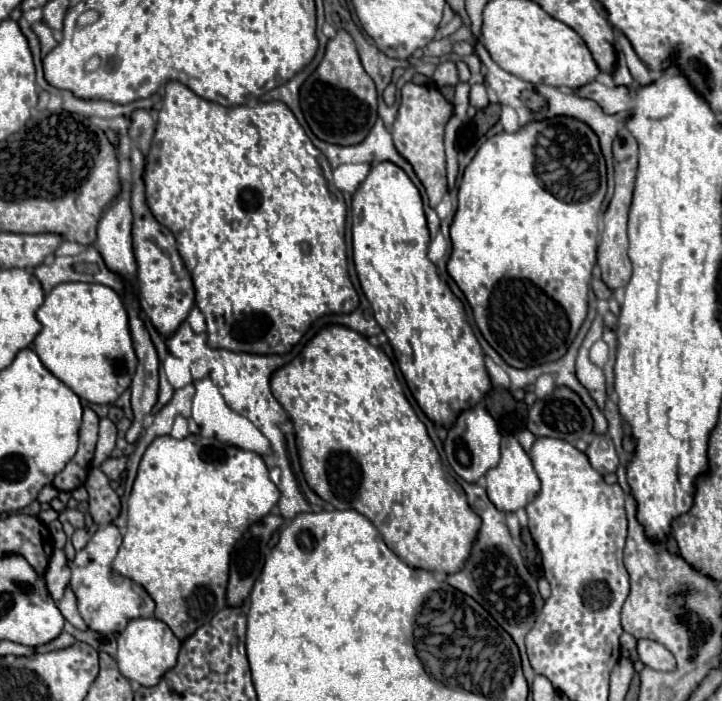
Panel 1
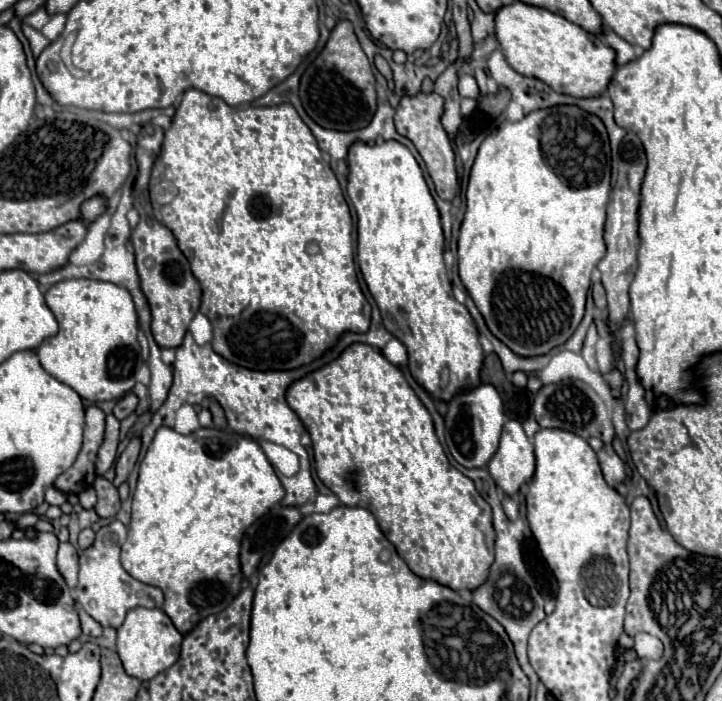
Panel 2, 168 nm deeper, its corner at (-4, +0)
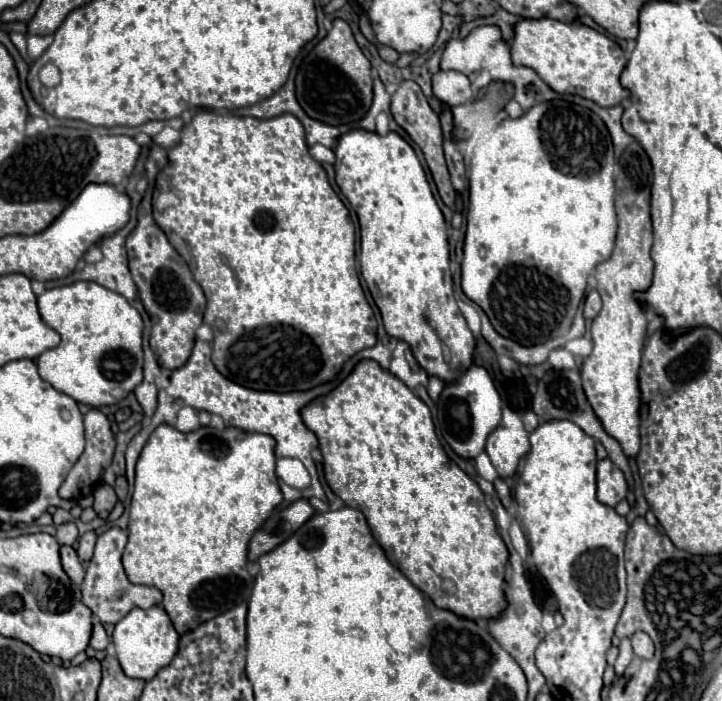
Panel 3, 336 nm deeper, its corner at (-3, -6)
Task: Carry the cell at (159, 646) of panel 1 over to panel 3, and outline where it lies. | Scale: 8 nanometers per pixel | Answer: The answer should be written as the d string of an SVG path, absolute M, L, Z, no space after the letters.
M161 605L151 609L129 611L115 625L115 631L113 631L113 645L115 645L117 659L121 663L121 669L125 671L127 677L143 679L143 681L149 681L151 677L155 677L159 669L171 663L171 659L177 653L177 643L179 643L179 635Z

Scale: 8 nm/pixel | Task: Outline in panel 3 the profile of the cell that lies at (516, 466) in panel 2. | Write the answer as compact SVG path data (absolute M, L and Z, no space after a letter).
M505 409L499 427L489 435L485 447L485 453L489 455L501 479L513 477L517 473L519 461L527 455L527 449L529 433L525 431L519 415L511 409Z

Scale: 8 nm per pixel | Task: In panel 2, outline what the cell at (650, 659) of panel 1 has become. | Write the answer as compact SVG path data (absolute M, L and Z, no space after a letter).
M638 633L638 635L634 635L634 651L642 659L660 659L664 647L662 647L660 639L656 639L654 635Z

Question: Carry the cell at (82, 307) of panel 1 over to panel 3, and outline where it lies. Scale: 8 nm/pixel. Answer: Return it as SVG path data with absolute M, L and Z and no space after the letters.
M79 281L63 287L55 287L45 291L37 297L39 313L43 321L61 335L61 343L55 349L47 349L37 357L39 375L51 383L57 391L73 397L77 403L103 407L113 405L127 397L143 379L143 349L141 349L141 335L143 335L143 321L135 307L129 301L91 281Z

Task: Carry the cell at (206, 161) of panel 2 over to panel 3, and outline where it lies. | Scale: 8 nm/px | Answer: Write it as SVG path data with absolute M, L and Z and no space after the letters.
M199 109L191 121L181 129L181 139L175 147L169 149L169 163L159 171L155 179L155 191L163 196L173 196L173 205L169 207L153 207L155 223L167 235L169 243L175 251L183 257L189 265L195 281L201 285L207 297L205 309L205 323L213 329L213 365L219 369L221 375L227 379L259 389L259 391L277 391L283 389L311 389L325 381L337 377L341 365L353 357L357 351L365 347L373 347L377 337L377 321L375 315L365 299L361 289L357 269L355 269L355 227L349 217L347 207L339 199L339 195L329 185L327 173L319 161L309 155L309 147L305 143L305 133L301 133L301 123L295 115L279 115L271 119L257 119L257 117L239 117L239 115L217 115L209 109Z

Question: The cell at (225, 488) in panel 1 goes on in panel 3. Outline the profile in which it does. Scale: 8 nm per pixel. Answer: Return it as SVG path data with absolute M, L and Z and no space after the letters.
M159 425L147 439L137 461L129 543L122 564L131 583L151 585L161 591L159 604L162 605L163 599L163 609L179 635L191 631L191 625L205 623L229 611L251 595L253 581L247 571L247 543L255 529L283 501L275 475L273 449L275 441L269 435L247 433L235 427L223 431L199 427L193 433L181 433L171 425Z

